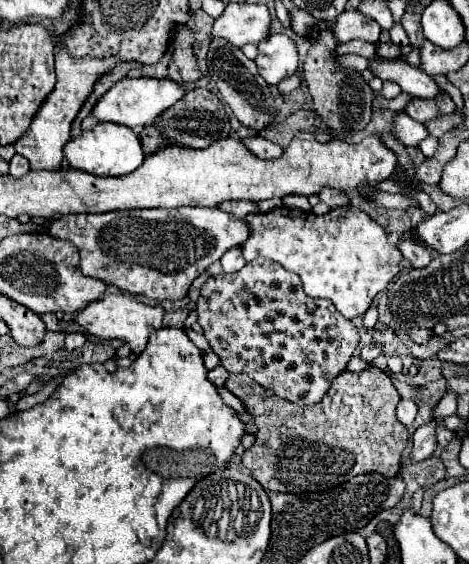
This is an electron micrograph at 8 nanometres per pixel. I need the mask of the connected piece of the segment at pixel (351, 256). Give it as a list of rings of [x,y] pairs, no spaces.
[[[281,206],[271,212],[265,212],[265,214],[261,214],[261,212],[247,214],[245,222],[251,230],[247,242],[241,246],[247,262],[255,260],[257,256],[279,262],[285,270],[295,272],[301,278],[307,294],[311,294],[313,298],[331,300],[335,304],[335,308],[349,320],[353,320],[355,316],[363,316],[367,312],[373,298],[381,290],[385,290],[385,286],[395,278],[395,274],[399,272],[399,264],[403,260],[399,250],[387,242],[387,232],[383,230],[383,226],[379,226],[373,218],[367,216],[367,212],[363,212],[355,206],[333,208],[325,216],[315,216],[313,212],[303,212],[303,210],[293,210],[293,208]]]

